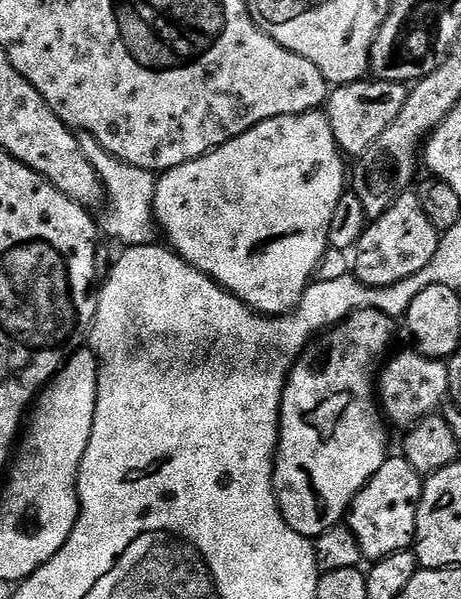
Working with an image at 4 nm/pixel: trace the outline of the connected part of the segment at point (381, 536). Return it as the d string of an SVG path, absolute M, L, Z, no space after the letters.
M391 455L350 503L348 527L356 534L360 550L367 561L377 562L414 547L416 514L422 497L423 473L406 461L405 455Z

